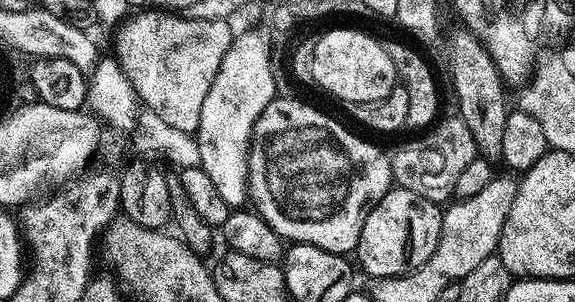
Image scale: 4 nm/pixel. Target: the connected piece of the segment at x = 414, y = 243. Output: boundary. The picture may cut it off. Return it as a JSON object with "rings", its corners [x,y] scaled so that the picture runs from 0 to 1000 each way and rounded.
{"rings":[[[682,616],[670,652],[656,666],[642,719],[635,719],[621,821],[626,877],[640,897],[645,924],[703,911],[725,891],[734,871],[746,864],[746,851],[760,825],[769,728],[765,675],[739,652],[725,652],[725,639],[711,639],[711,626]]]}

